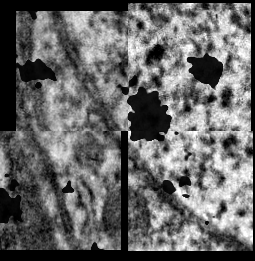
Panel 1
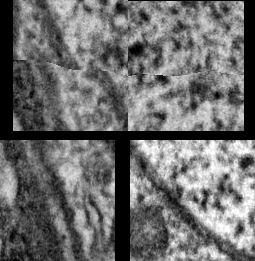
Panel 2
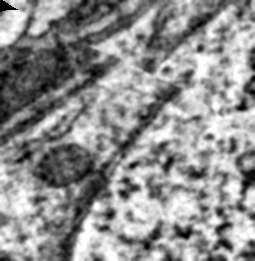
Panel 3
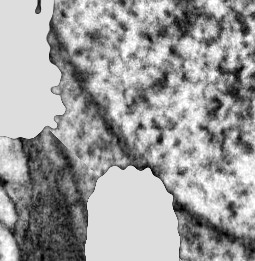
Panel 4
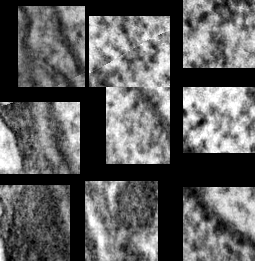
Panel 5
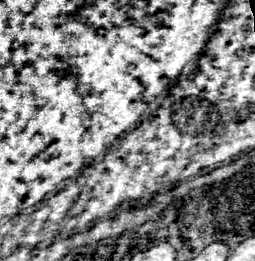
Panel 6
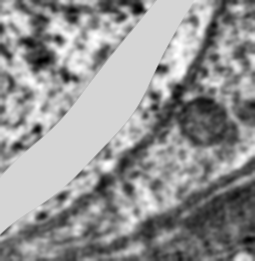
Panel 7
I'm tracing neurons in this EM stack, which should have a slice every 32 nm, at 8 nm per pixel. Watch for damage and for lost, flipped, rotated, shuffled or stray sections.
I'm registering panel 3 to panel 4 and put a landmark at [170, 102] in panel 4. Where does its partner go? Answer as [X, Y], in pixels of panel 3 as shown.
[176, 187]

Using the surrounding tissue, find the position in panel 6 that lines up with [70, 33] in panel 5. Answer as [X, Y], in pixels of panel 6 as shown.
[27, 204]

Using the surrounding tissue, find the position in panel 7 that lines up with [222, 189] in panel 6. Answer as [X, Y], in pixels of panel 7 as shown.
[244, 198]

